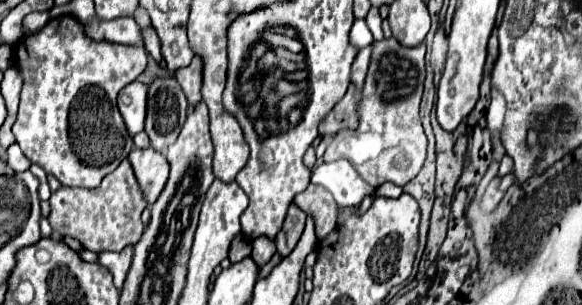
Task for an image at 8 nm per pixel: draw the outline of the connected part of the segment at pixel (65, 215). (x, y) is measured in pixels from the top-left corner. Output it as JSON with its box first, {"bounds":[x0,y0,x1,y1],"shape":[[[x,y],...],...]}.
{"bounds":[50,159,148,253],"shape":[[[128,159],[120,163],[120,167],[104,177],[98,189],[68,189],[60,187],[50,197],[50,225],[58,235],[70,235],[82,243],[84,249],[100,253],[100,251],[122,251],[128,245],[136,245],[142,237],[144,225],[140,221],[142,211],[148,207],[140,185],[134,177],[132,165]]]}

